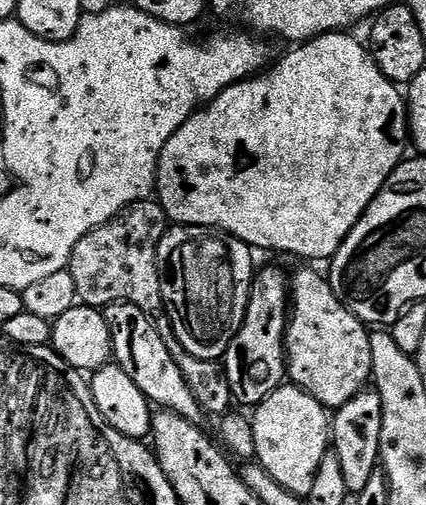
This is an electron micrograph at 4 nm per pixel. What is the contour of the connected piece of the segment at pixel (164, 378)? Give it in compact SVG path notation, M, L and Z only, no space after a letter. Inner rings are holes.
M110 304L104 309L104 313L105 320L113 329L112 359L120 368L127 370L127 374L135 381L135 386L143 390L149 403L200 425L202 419L206 419L207 413L199 406L199 402L195 402L195 394L191 394L191 386L187 386L183 370L175 366L175 358L171 358L153 318L139 310L139 306L130 304Z

